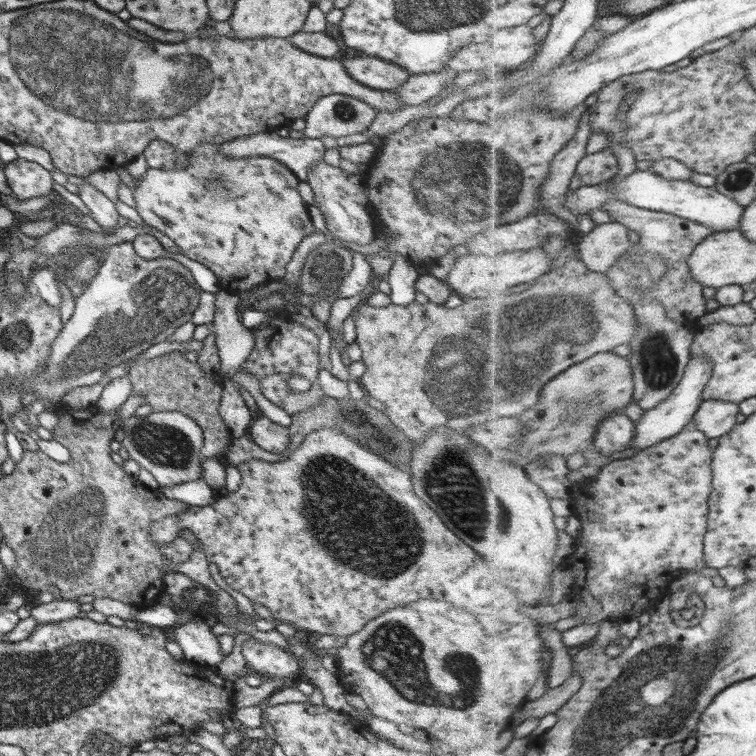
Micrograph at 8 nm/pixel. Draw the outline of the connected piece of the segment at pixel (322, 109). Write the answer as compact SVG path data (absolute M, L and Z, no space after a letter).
M324 96L314 104L314 107L304 117L306 119L306 128L303 132L306 138L318 139L324 136L337 139L338 137L364 133L375 122L377 113L366 102L350 96Z

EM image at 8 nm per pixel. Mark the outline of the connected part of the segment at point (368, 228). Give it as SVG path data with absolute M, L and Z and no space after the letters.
M321 160L308 171L305 182L314 192L314 206L324 215L327 228L334 236L354 244L368 244L375 239L377 227L369 212L366 212L369 208L368 192L359 174L348 174L340 167L330 166Z

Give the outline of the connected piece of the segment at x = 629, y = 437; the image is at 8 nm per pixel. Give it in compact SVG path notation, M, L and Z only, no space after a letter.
M625 413L613 414L601 424L601 431L598 432L596 449L604 455L611 455L614 452L622 452L633 444L637 435L637 423L632 421Z

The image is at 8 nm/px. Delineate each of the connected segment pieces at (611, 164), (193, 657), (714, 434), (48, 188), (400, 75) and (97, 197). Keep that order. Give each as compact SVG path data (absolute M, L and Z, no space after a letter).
M612 147L602 151L587 154L584 160L580 160L580 166L576 174L584 185L599 185L610 181L619 173L620 162Z
M201 620L168 628L165 632L180 645L186 661L215 666L224 660L226 654L222 652L218 637Z
M712 399L703 402L695 421L697 428L702 429L709 438L719 439L734 430L742 412L741 403Z
M16 159L2 165L5 180L14 199L25 201L53 194L52 173L38 163Z
M366 56L366 58L347 60L340 57L340 61L350 78L354 78L358 84L372 88L372 90L396 90L402 87L402 84L405 84L409 78L404 68L390 64L386 60L380 60L380 58Z
M81 182L78 195L90 211L91 217L107 232L112 234L117 224L119 214L115 204L92 184Z

